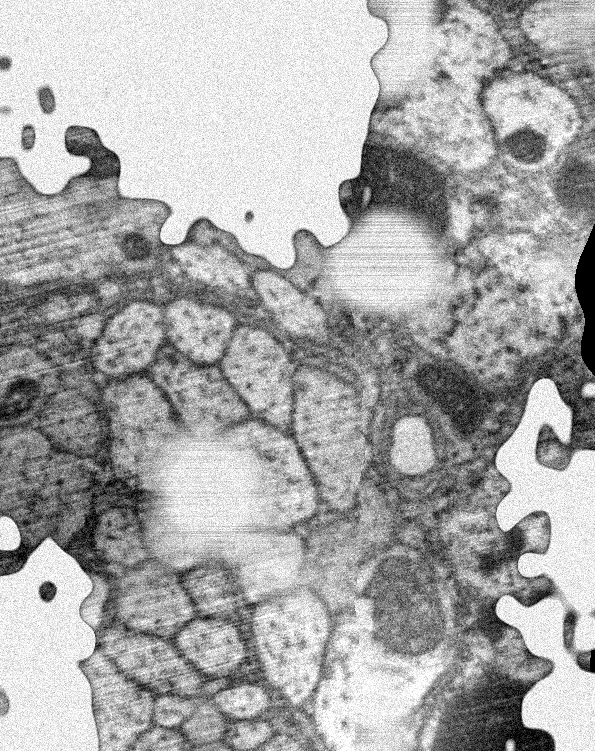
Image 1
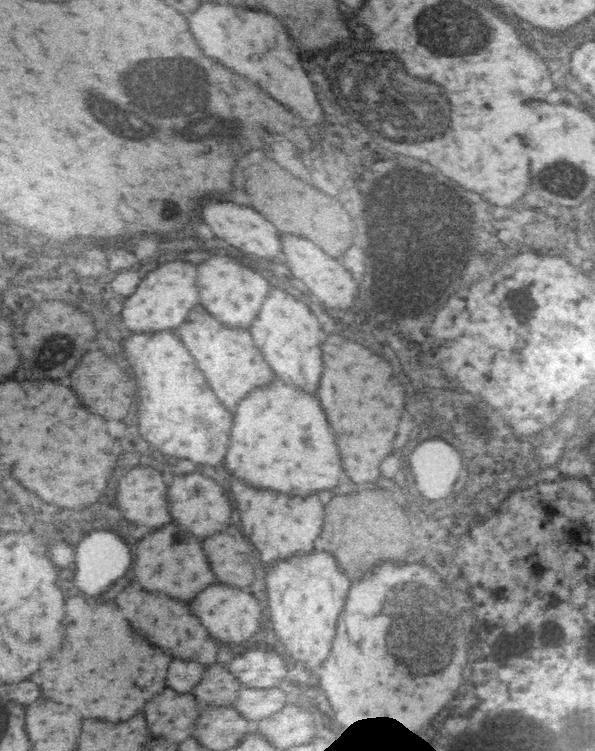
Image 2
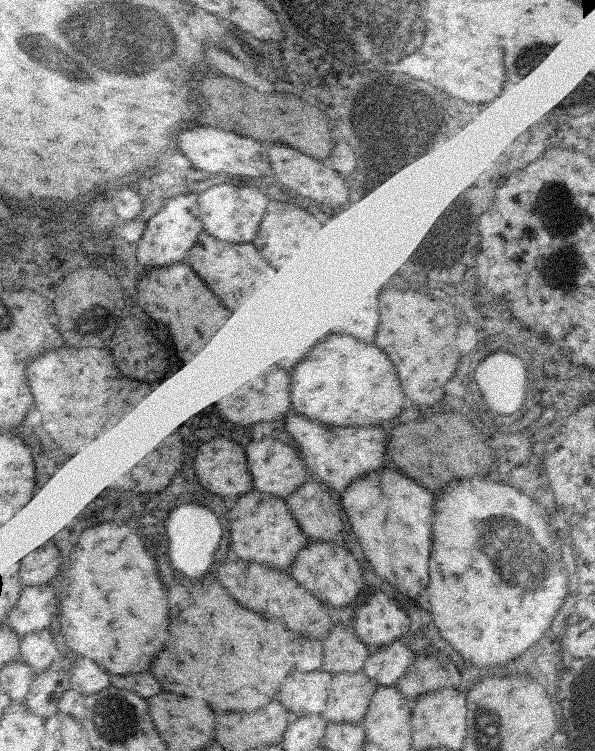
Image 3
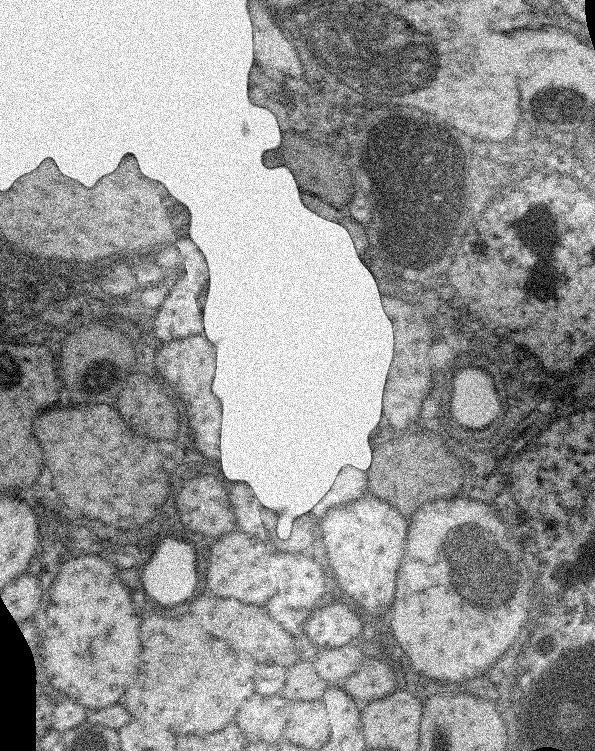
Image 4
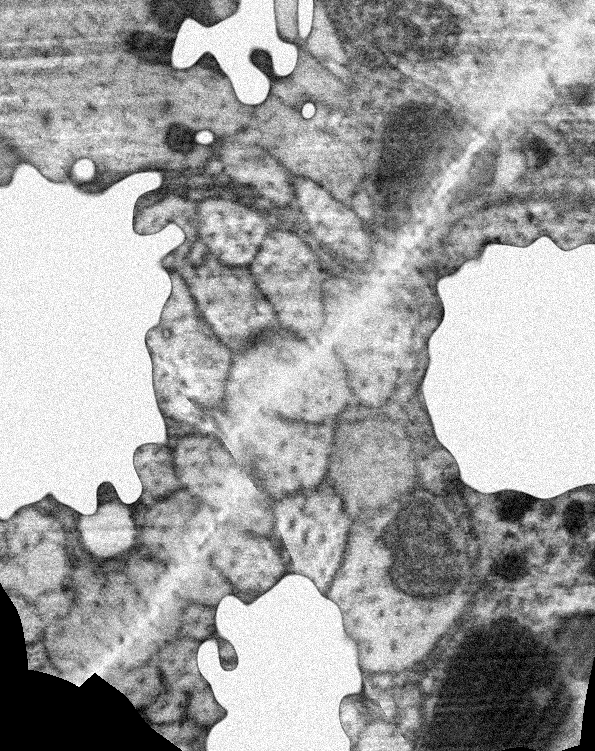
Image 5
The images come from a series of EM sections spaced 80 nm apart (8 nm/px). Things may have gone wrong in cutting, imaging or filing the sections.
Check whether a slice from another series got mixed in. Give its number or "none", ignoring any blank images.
none

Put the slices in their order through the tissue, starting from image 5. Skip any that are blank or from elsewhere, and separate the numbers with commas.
5, 1, 2, 4, 3

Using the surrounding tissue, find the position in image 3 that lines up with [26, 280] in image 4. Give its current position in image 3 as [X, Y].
[11, 229]

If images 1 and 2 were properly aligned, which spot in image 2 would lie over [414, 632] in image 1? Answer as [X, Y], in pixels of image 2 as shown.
[427, 658]

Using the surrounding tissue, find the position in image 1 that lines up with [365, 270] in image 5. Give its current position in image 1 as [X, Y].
[333, 361]

